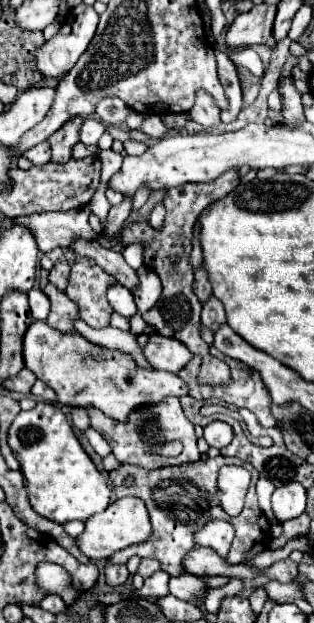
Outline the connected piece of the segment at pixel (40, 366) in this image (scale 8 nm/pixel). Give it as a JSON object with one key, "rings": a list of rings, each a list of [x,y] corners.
{"rings":[[[33,322],[23,338],[25,366],[55,390],[57,400],[71,408],[97,408],[105,416],[127,422],[129,414],[143,406],[157,406],[165,396],[189,394],[187,384],[173,372],[157,372],[141,368],[135,360],[121,352],[91,344],[79,332],[57,332],[47,322]]]}

